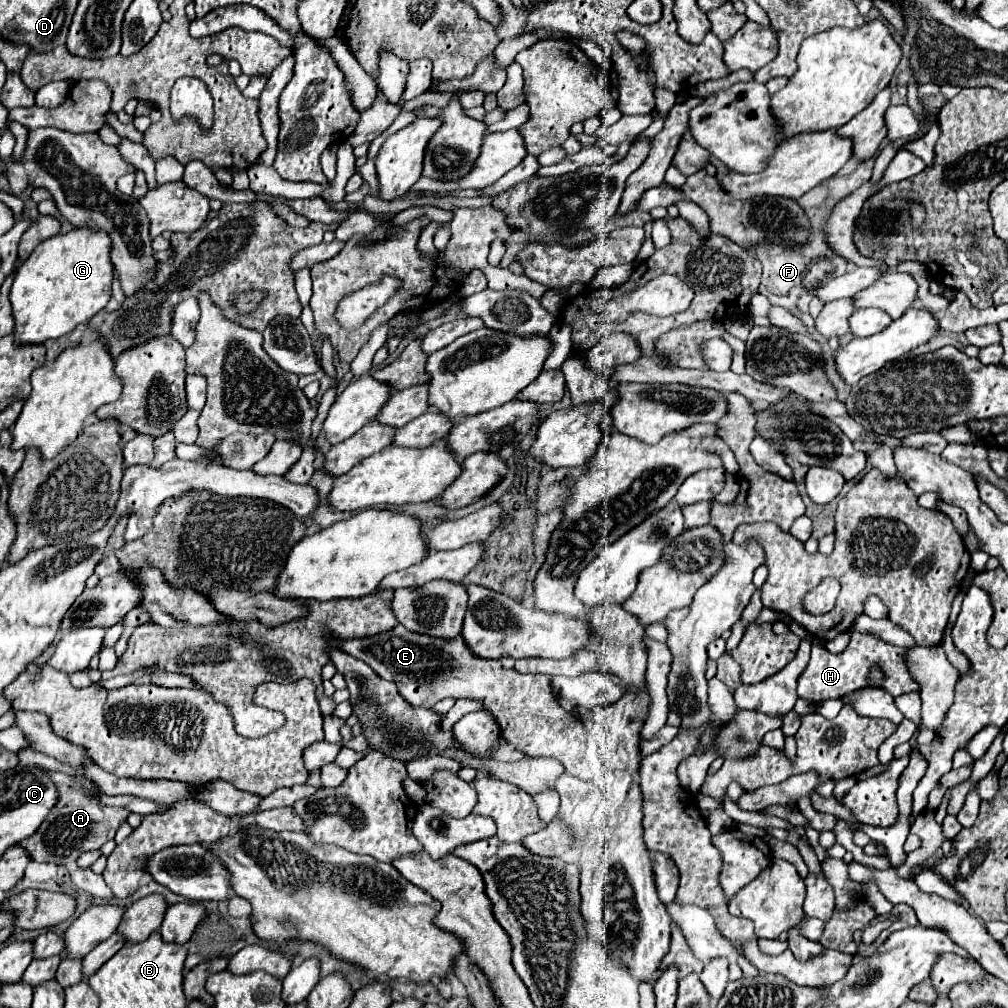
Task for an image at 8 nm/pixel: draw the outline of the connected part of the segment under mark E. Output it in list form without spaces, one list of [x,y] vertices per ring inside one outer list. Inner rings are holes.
[[[403,625],[375,637],[341,643],[341,649],[365,661],[383,679],[393,681],[411,707],[431,709],[445,697],[479,701],[483,703],[483,711],[497,719],[507,743],[533,757],[559,759],[567,773],[579,779],[593,777],[593,753],[587,745],[585,727],[551,695],[547,675],[519,673],[515,669],[505,669],[499,659],[481,659],[471,653],[463,635],[455,639],[437,639],[411,633]],[[443,661],[451,661],[451,667],[443,667]]]

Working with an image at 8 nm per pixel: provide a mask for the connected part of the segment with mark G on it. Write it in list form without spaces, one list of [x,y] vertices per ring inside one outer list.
[[[75,227],[65,235],[45,239],[17,269],[9,299],[15,317],[17,343],[43,343],[71,333],[79,323],[87,323],[111,299],[113,285],[111,237],[107,231]]]

